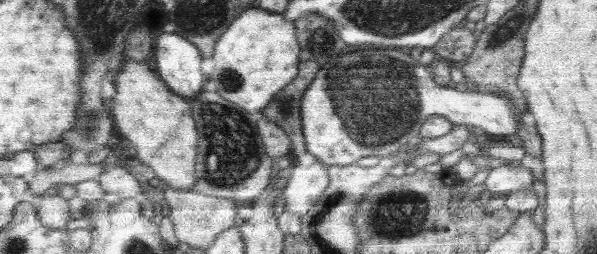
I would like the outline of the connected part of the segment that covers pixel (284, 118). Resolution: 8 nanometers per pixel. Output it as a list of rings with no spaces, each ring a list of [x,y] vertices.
[[[301,61],[298,77],[259,112],[262,117],[268,117],[287,134],[297,157],[307,152],[300,116],[301,100],[319,67],[319,61]]]

